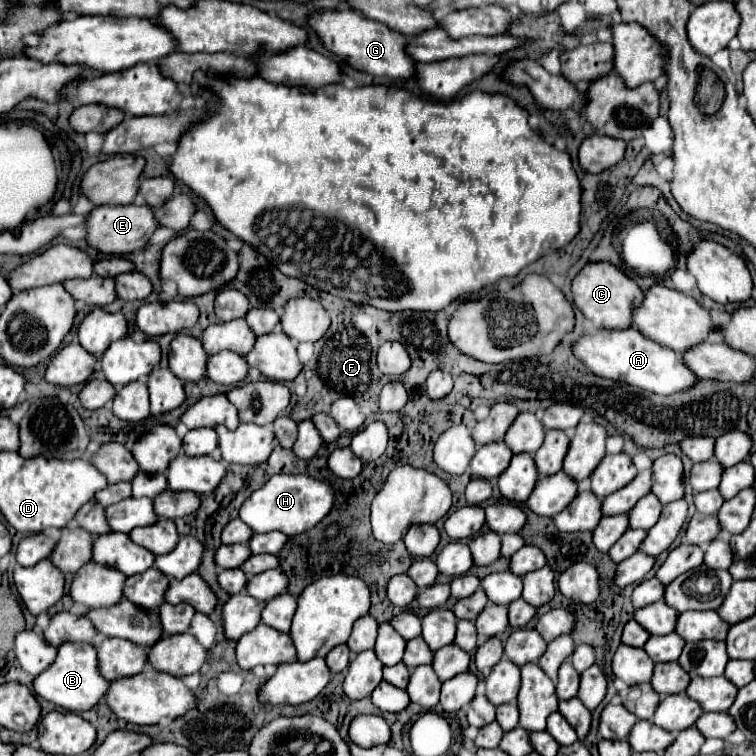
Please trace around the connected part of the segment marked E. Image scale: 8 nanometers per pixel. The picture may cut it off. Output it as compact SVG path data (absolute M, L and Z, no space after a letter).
M102 205L86 215L86 243L100 253L124 255L144 247L156 227L154 213L148 205Z

